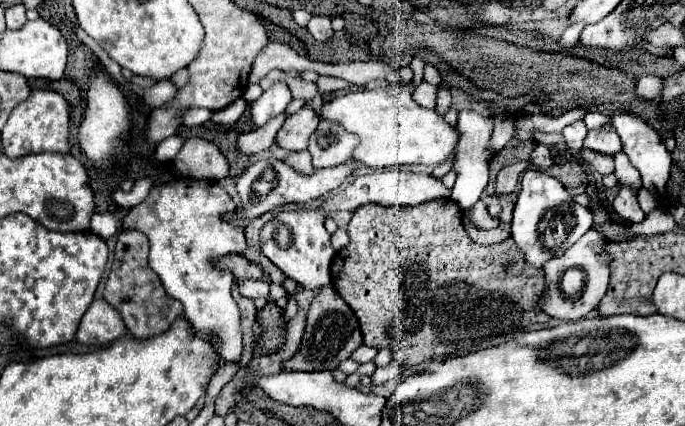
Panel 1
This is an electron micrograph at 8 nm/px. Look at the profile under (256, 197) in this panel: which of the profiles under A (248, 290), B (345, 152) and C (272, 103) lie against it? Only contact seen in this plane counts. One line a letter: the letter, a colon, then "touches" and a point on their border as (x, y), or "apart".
A: apart
B: touches (336, 165)
C: apart

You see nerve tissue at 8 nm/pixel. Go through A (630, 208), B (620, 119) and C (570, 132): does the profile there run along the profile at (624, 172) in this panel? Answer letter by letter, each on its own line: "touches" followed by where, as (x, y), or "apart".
A: touches (630, 186)
B: touches (633, 166)
C: apart

